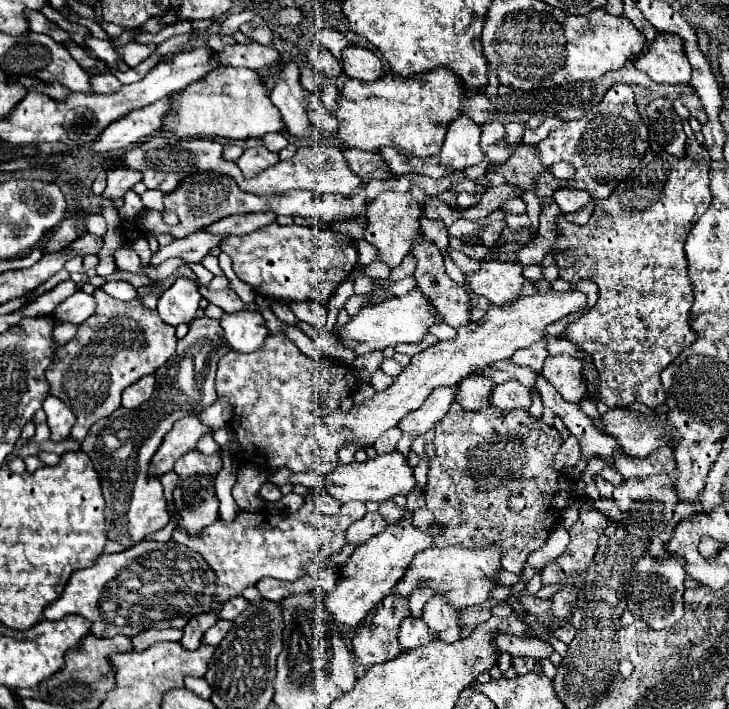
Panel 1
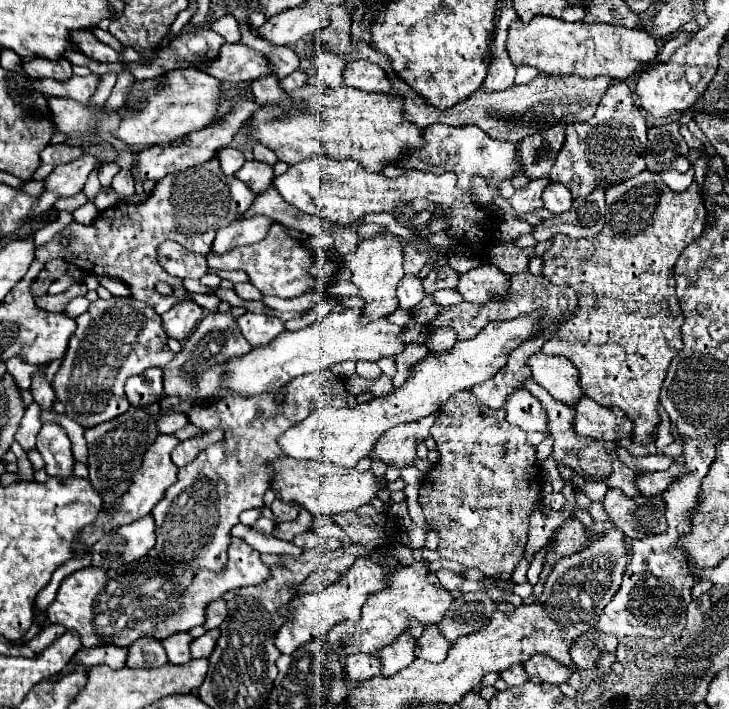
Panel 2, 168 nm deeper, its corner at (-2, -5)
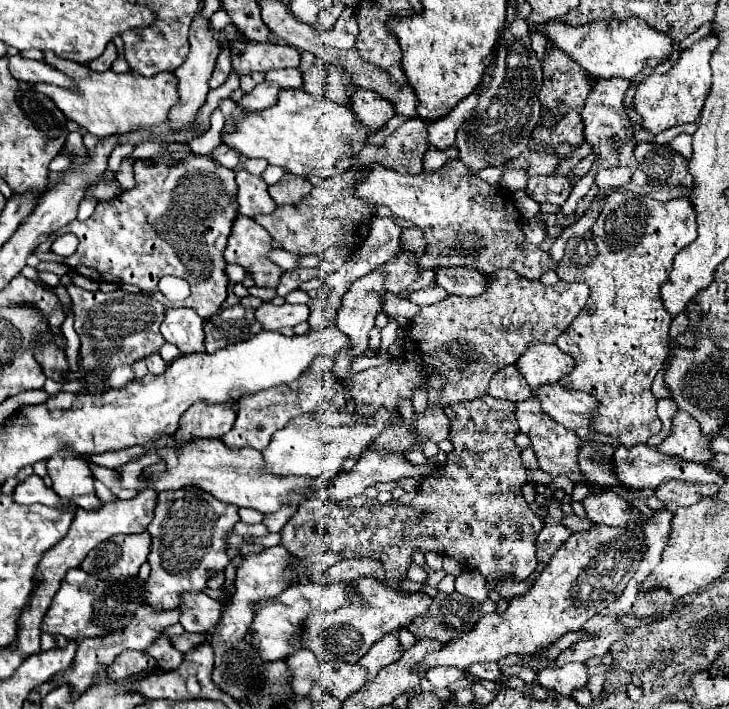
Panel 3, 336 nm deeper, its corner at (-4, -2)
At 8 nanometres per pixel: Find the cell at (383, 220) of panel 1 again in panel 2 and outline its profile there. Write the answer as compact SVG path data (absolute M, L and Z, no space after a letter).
M379 231L371 239L363 239L353 255L345 259L351 269L351 281L359 287L359 295L365 299L365 321L375 321L391 315L397 309L397 285L405 277L403 271L403 239L391 231Z

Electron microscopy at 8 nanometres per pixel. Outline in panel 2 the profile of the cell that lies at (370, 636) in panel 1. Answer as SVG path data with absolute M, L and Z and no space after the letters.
M369 653L349 655L345 659L345 671L347 671L349 681L361 683L361 681L381 673L381 659L377 655L369 655Z

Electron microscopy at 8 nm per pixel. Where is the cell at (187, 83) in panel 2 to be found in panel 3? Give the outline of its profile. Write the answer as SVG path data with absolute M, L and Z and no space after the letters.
M51 50L43 52L45 62L53 68L57 68L59 72L67 74L69 78L73 78L73 82L77 84L77 90L71 88L61 88L55 84L33 84L35 90L39 90L41 94L49 96L55 106L73 122L77 122L83 130L105 138L111 134L125 134L125 132L135 132L139 128L147 128L147 126L155 126L155 124L163 124L167 120L167 114L171 110L171 106L175 106L175 102L179 102L177 96L177 78L175 74L157 74L157 76L141 76L135 72L127 72L127 74L115 74L113 70L107 70L103 74L95 74L89 66L79 66L77 62L67 62L55 54L51 54Z

